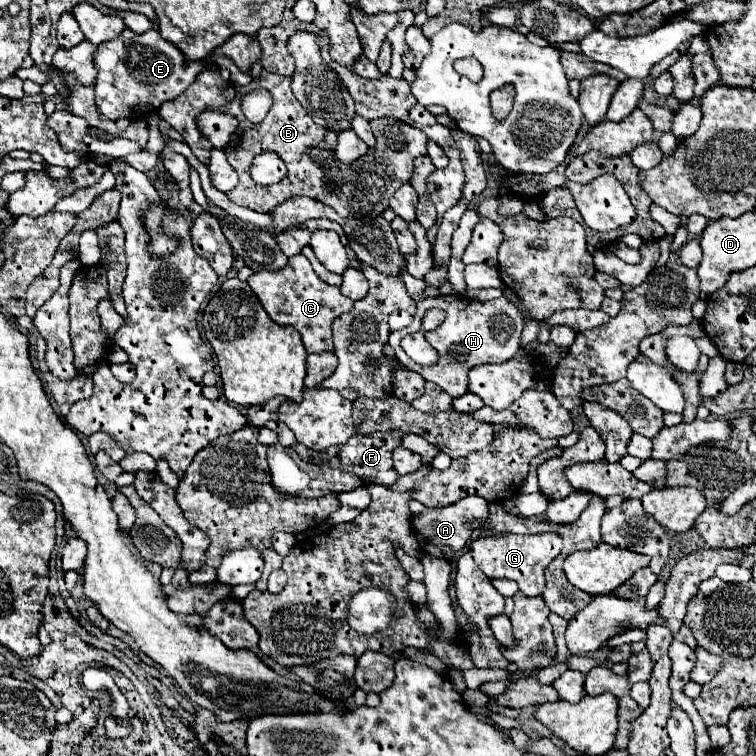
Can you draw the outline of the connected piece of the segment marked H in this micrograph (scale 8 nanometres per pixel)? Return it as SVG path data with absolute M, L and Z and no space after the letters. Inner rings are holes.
M440 295L440 297L418 301L412 325L402 329L402 331L392 331L388 337L388 343L396 351L396 357L406 367L414 369L416 373L422 375L424 381L432 381L434 385L442 387L444 391L448 391L448 395L452 395L456 399L456 397L468 393L468 371L472 367L486 365L486 363L504 363L504 361L516 357L520 353L522 327L524 327L524 317L520 315L520 311L512 303L506 301L504 295L500 299L492 299L492 301L484 301L484 303L466 299L462 295L448 295L448 297ZM432 307L446 311L444 323L438 329L424 333L424 337L432 345L432 349L438 351L438 363L418 365L404 353L404 349L400 347L400 341L408 333L420 331L420 321L422 321L424 311L428 311Z

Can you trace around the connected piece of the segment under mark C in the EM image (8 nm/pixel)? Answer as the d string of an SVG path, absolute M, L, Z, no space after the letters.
M294 255L288 259L286 267L270 273L258 271L248 279L248 285L258 295L262 307L272 321L280 325L290 325L302 335L302 343L308 353L334 351L332 345L332 321L352 309L352 299L346 299L338 287L326 285L312 269L310 261L304 255Z

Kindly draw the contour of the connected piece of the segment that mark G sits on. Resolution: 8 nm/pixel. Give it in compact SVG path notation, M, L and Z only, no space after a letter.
M506 533L506 535L478 537L470 545L470 555L490 579L512 579L518 583L520 591L532 597L544 593L544 569L554 557L560 555L560 549L562 549L562 537L556 533L544 533L544 535Z

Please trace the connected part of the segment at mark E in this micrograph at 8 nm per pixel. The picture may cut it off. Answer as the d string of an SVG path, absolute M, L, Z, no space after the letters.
M124 29L118 39L112 39L108 43L98 45L94 53L94 65L98 69L96 77L96 107L106 119L138 119L146 117L152 109L158 109L162 101L176 99L180 93L184 93L196 79L198 73L202 73L206 67L202 67L202 61L186 61L182 51L160 37L156 29L146 33L134 33L130 29Z

